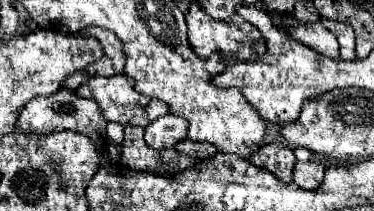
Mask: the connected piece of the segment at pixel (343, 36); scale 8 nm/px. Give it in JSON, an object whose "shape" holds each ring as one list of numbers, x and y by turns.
{"shape":[[320,20,340,42,340,56,342,58,356,58,354,52,354,30,352,26,346,26,342,22,332,22,332,20]]}

